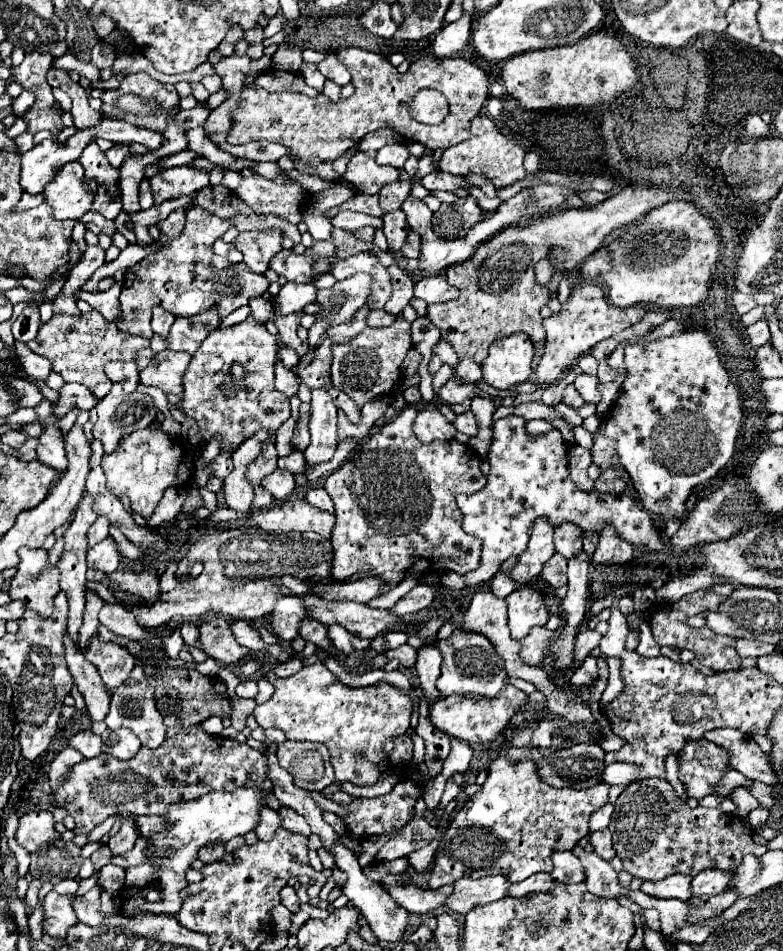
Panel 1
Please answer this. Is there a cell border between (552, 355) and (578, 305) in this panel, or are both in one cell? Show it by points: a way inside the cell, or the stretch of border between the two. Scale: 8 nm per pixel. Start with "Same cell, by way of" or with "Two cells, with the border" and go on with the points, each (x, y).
Same cell, by way of (566, 331)

